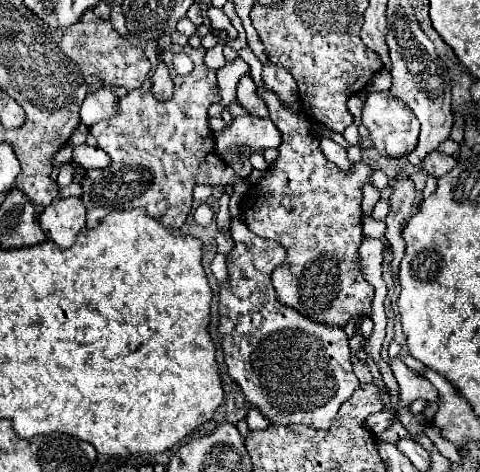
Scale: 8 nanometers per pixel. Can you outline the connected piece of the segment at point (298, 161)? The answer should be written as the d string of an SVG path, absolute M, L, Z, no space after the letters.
M257 89L257 93L261 95L261 99L265 99L271 113L271 121L279 127L283 141L279 145L279 157L275 165L263 179L251 185L249 191L243 195L241 205L245 223L255 235L263 239L273 239L287 249L285 263L273 271L273 287L277 299L315 323L345 327L347 321L353 319L355 315L371 313L373 287L363 279L359 271L359 247L363 241L361 189L371 179L373 167L365 161L359 161L353 163L353 169L341 171L335 163L323 157L323 151L319 149L319 139L309 133L311 125L303 113L297 115L287 111L283 103L279 103L277 95L273 95L273 91L269 89Z

